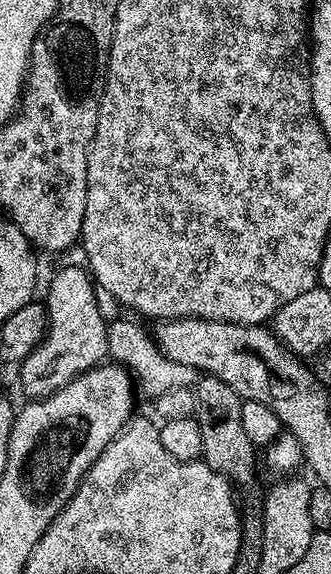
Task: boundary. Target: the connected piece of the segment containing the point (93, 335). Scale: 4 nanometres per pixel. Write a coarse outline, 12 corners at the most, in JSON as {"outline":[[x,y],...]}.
{"outline":[[83,266],[48,283],[48,329],[19,364],[32,399],[105,362],[108,323]]}

